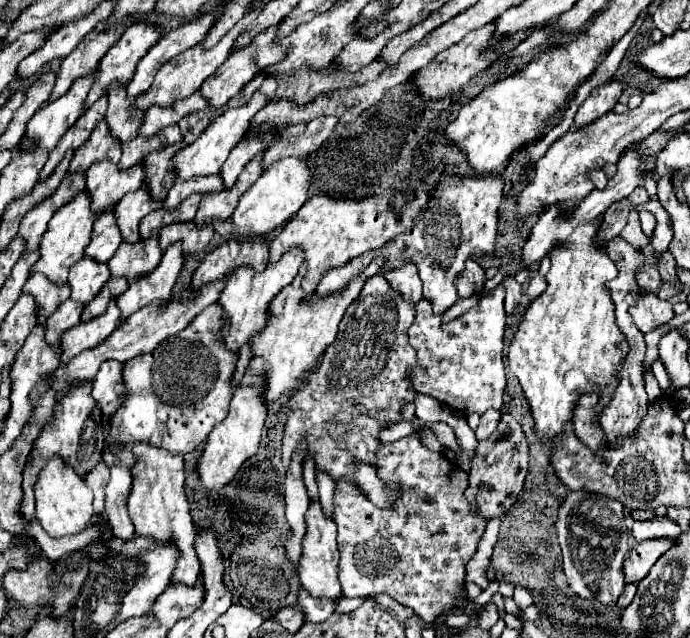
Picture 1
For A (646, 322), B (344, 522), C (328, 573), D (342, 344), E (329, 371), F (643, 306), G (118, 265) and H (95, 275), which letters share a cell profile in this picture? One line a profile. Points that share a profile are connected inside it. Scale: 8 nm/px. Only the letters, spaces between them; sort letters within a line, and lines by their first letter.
A F
B
C
D E
G
H

